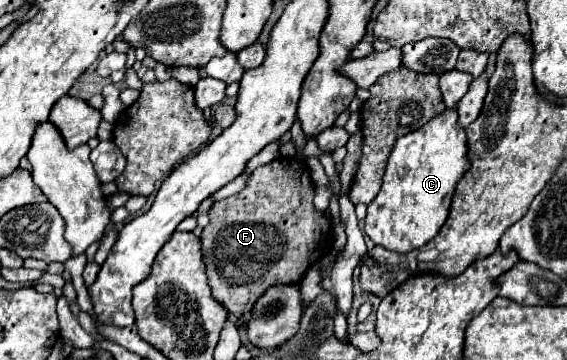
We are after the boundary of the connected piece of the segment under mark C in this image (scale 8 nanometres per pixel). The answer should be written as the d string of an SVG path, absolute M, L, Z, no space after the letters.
M445 109L415 133L399 137L385 169L379 195L367 205L365 233L375 243L395 253L423 247L443 227L453 189L467 171L467 137L457 127L455 109Z

